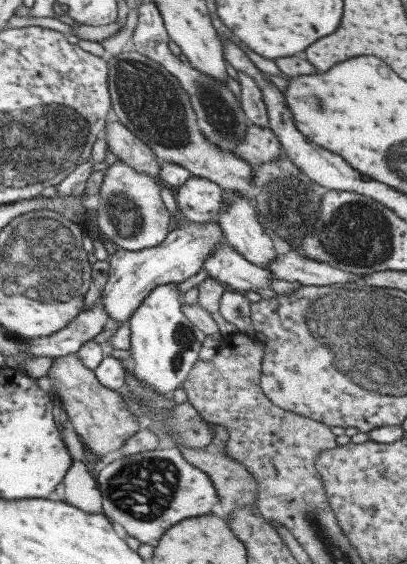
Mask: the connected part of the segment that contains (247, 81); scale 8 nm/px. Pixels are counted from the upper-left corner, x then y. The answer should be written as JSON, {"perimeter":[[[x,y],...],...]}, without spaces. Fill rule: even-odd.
{"perimeter":[[[237,72],[240,86],[240,103],[241,109],[245,112],[247,119],[252,125],[259,127],[267,126],[266,106],[262,102],[263,94],[259,86],[248,76]]]}

